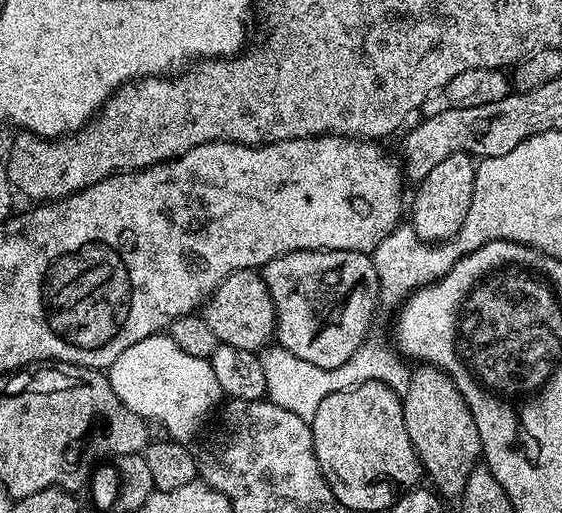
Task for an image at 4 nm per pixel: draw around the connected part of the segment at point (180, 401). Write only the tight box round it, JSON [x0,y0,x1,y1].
[106,332,221,444]

